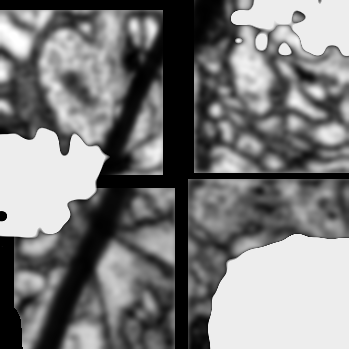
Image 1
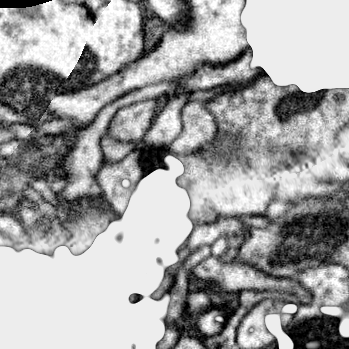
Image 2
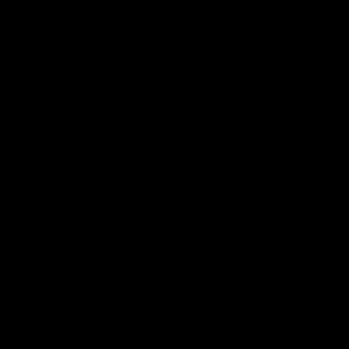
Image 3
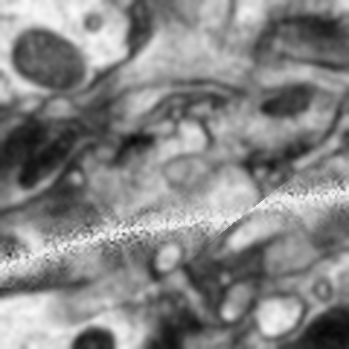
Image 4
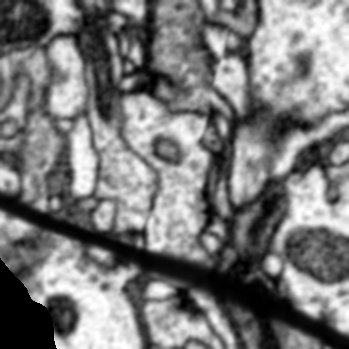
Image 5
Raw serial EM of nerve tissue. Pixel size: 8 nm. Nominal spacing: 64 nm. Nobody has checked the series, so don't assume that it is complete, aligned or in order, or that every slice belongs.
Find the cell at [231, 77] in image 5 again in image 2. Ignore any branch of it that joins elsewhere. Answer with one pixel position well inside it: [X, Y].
[217, 29]

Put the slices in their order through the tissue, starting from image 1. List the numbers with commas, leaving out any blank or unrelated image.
1, 2, 4, 5

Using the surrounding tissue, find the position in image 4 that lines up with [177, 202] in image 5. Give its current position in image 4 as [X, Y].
[150, 169]

